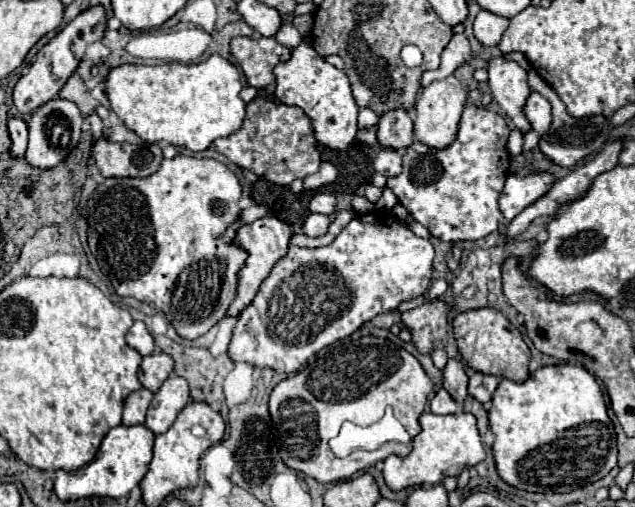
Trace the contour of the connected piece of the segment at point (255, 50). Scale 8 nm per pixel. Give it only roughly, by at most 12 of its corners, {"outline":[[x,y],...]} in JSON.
{"outline":[[234,37],[230,53],[246,83],[272,85],[290,57],[274,37]]}

